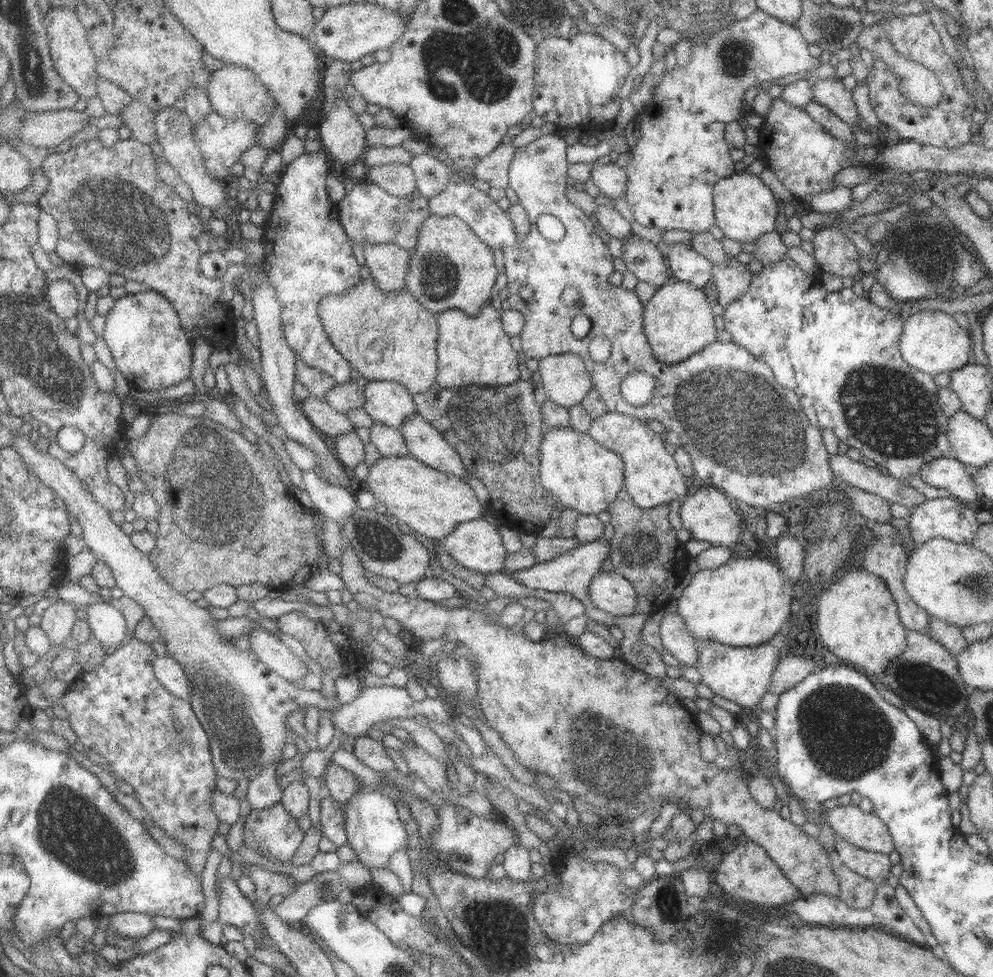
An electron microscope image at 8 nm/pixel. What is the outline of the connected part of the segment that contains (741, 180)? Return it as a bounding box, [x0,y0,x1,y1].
[713,171,778,243]

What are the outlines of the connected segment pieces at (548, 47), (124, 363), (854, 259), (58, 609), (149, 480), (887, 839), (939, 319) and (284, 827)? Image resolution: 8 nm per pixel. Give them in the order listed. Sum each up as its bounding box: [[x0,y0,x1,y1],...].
[[533,27,632,133],[106,289,194,392],[812,226,860,277],[42,600,80,644],[128,413,329,594],[825,804,895,855],[899,310,973,378],[245,802,306,861]]

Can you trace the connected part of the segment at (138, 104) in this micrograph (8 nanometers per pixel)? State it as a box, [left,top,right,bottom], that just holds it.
[120,100,159,145]

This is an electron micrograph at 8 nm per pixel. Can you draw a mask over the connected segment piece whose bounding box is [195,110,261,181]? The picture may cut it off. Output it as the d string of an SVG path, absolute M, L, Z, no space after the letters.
M215 110L208 118L196 127L196 140L204 153L206 164L210 172L222 181L232 176L232 167L240 162L240 158L244 156L244 152L252 147L259 145L260 130L257 130L257 124L253 121L246 120L230 120L222 116Z

